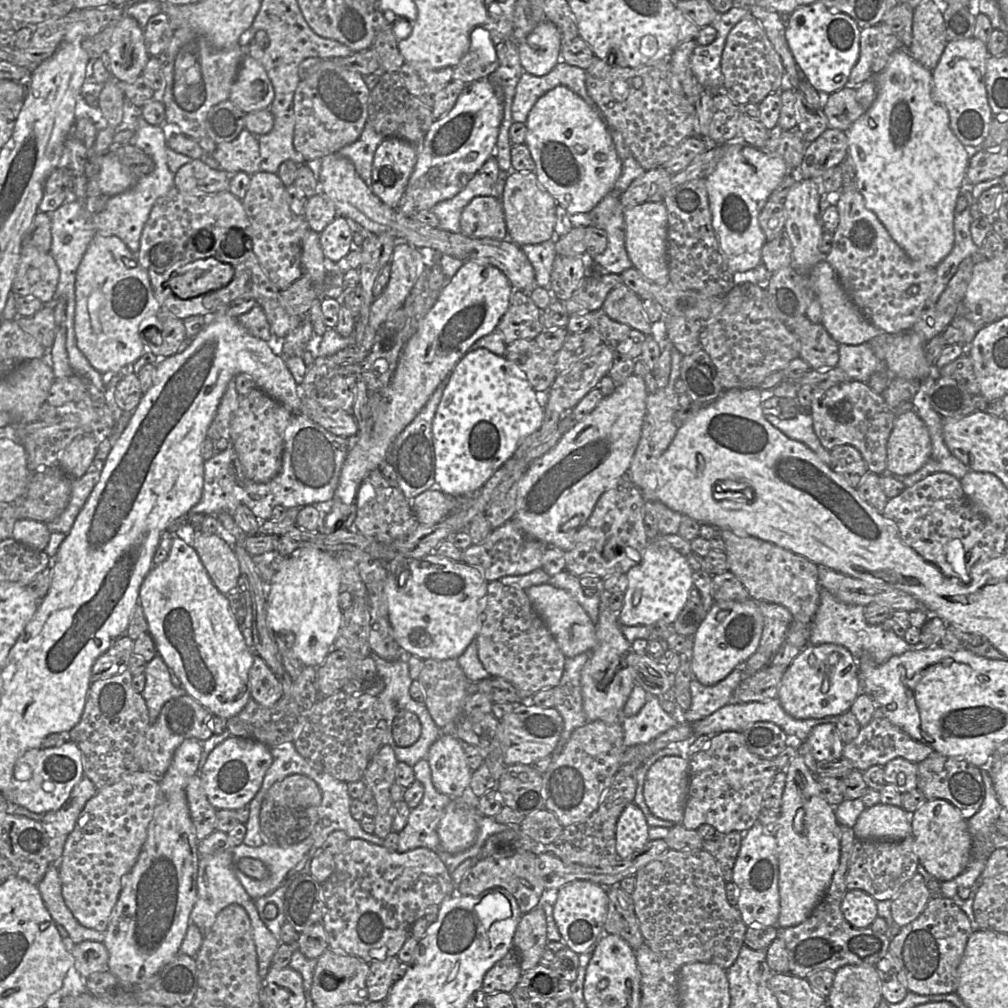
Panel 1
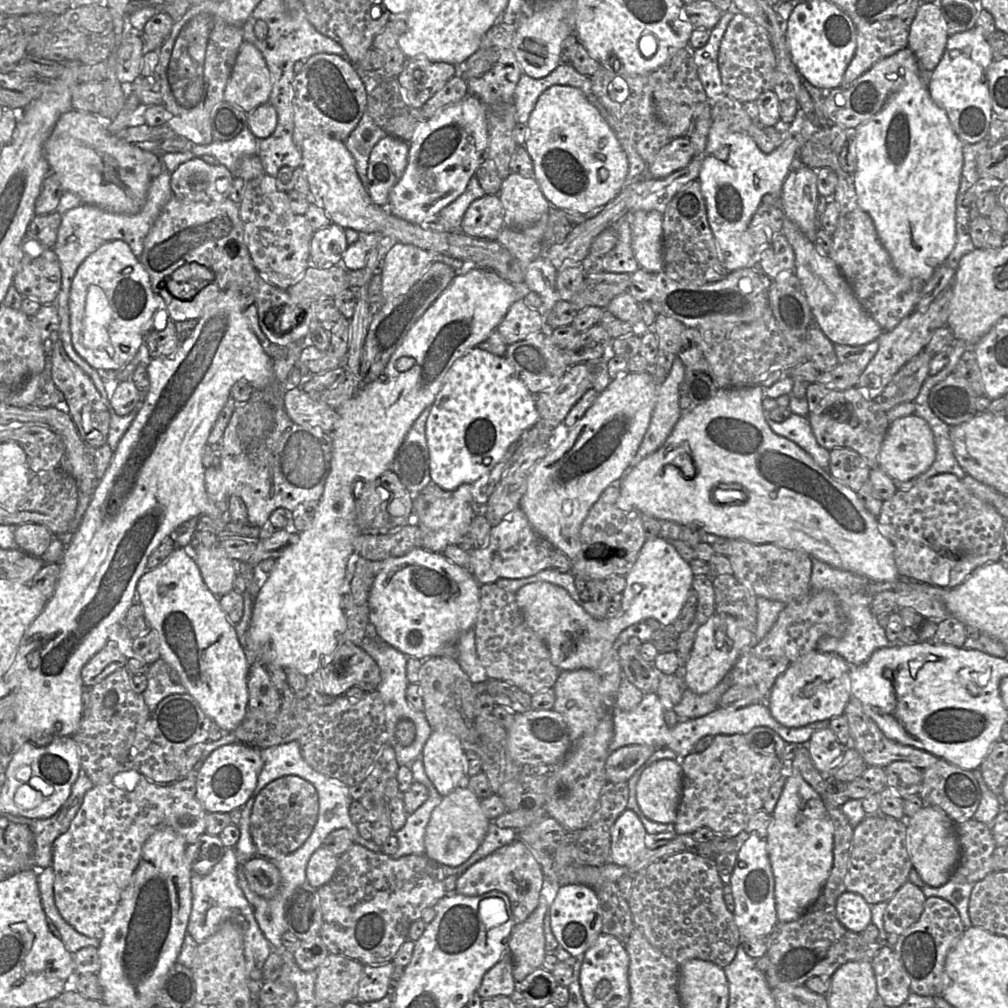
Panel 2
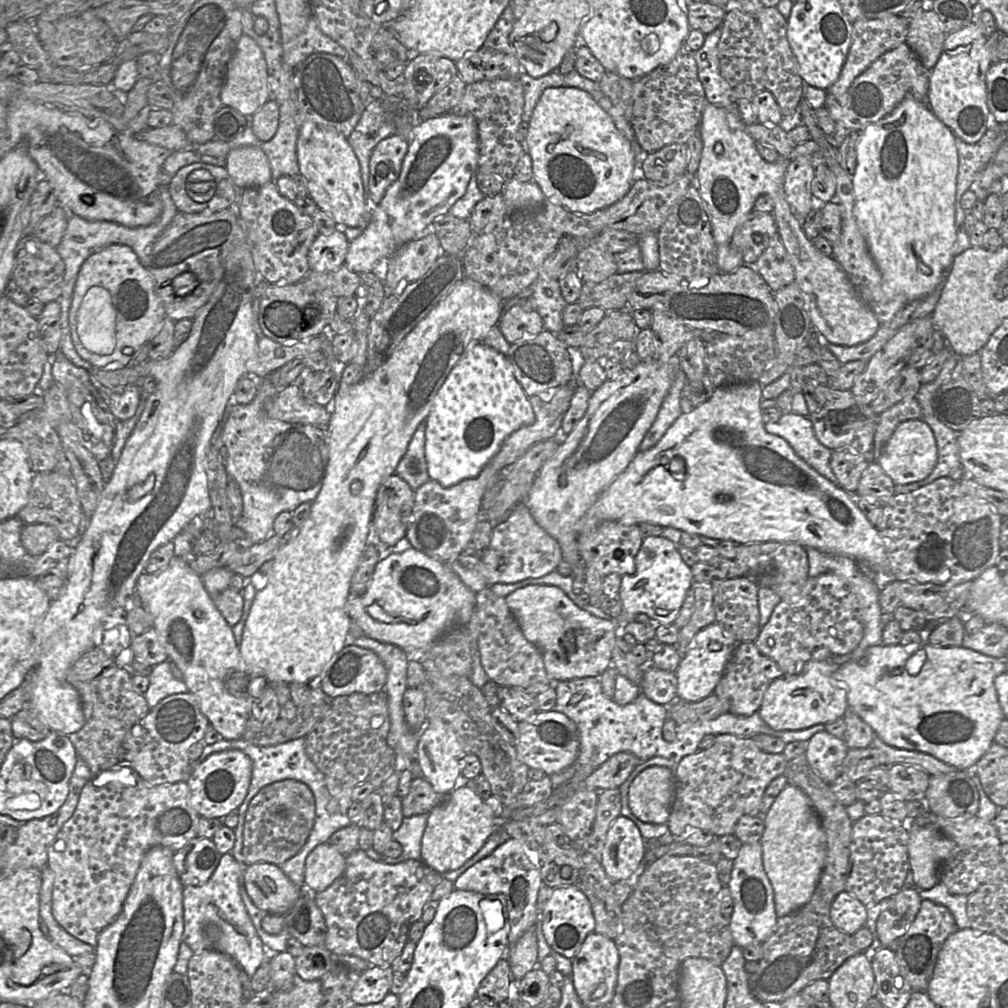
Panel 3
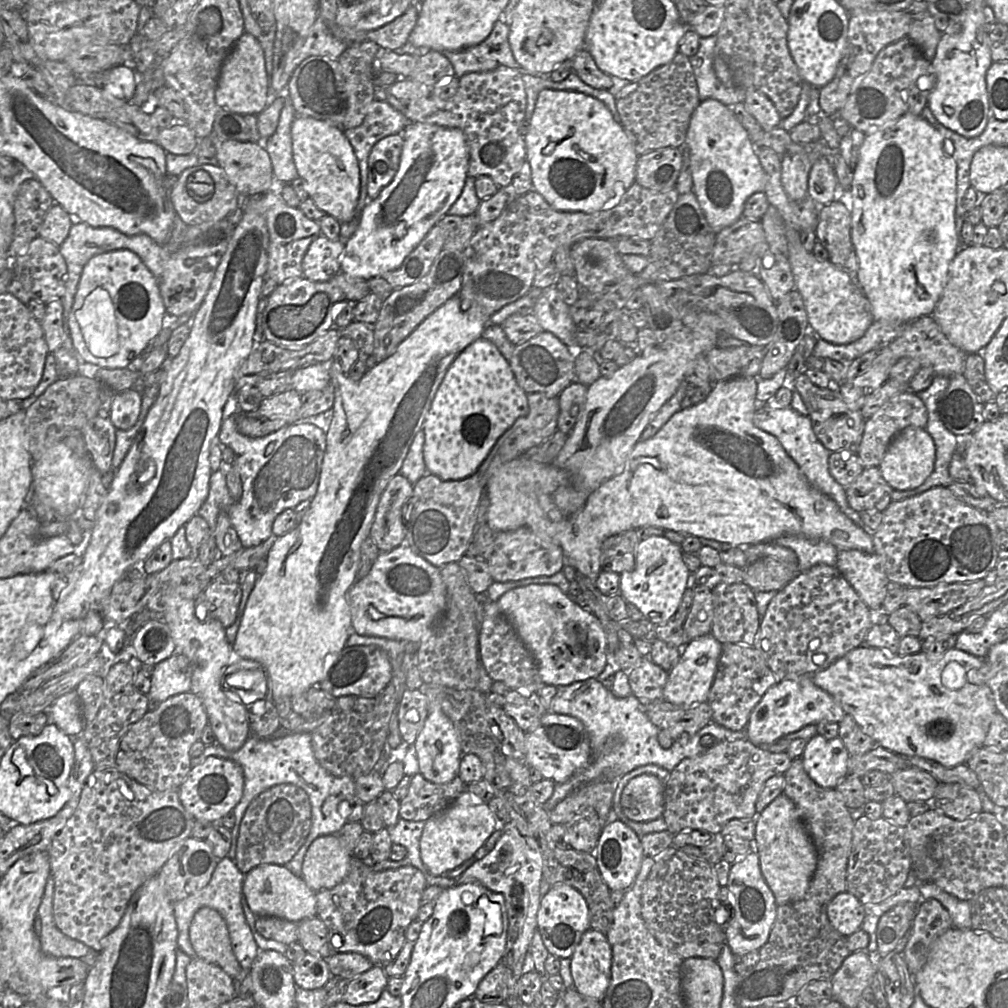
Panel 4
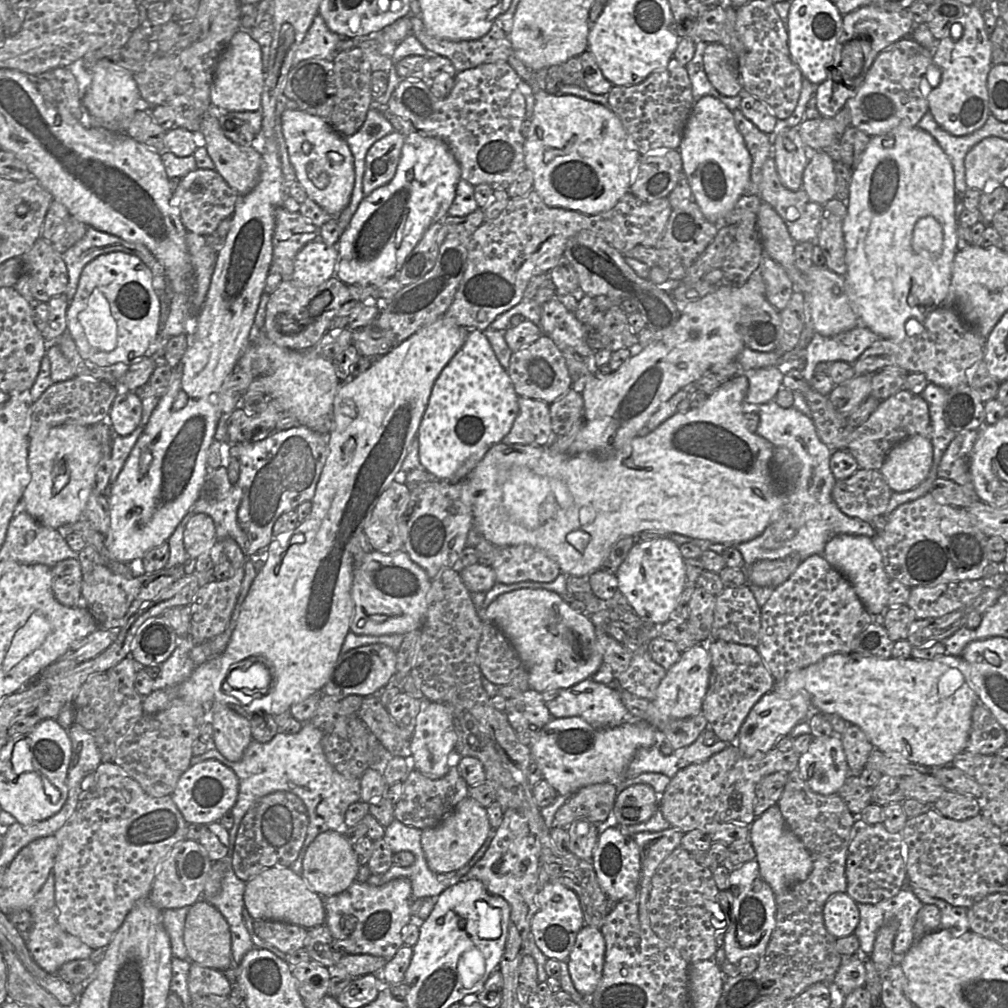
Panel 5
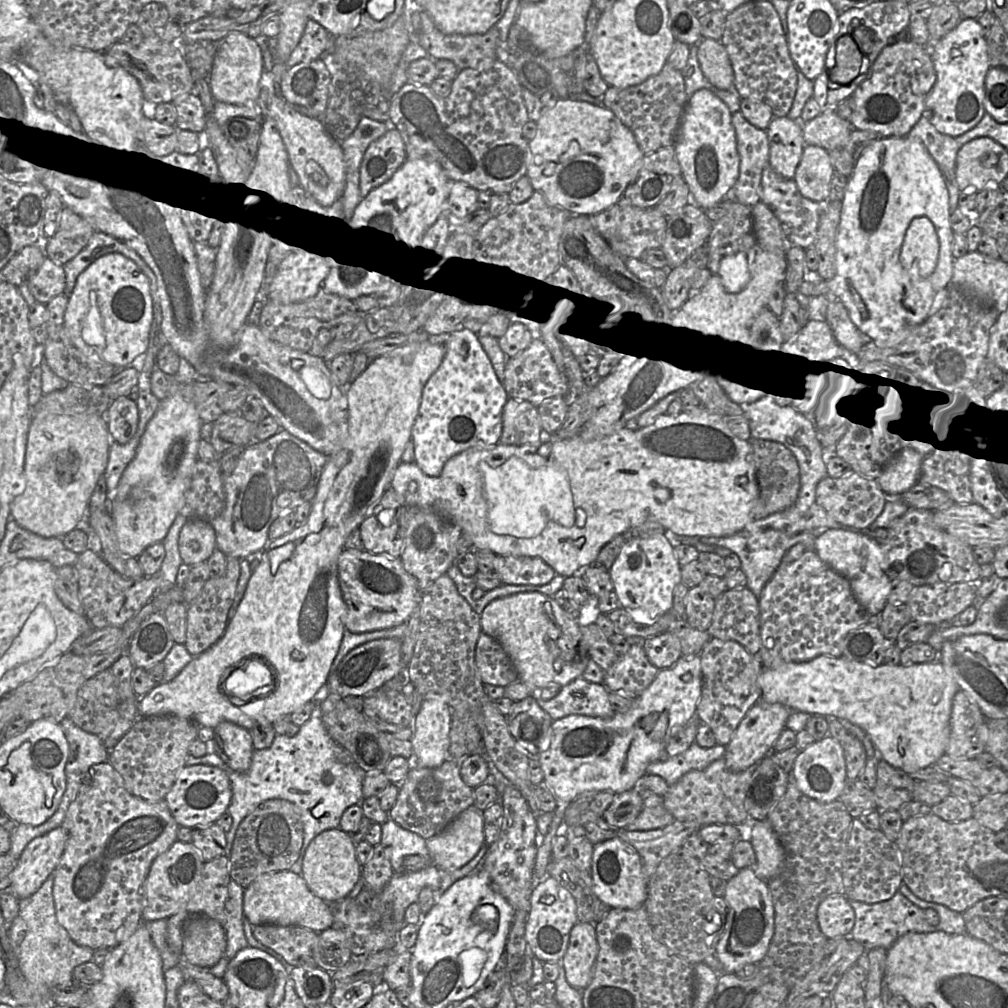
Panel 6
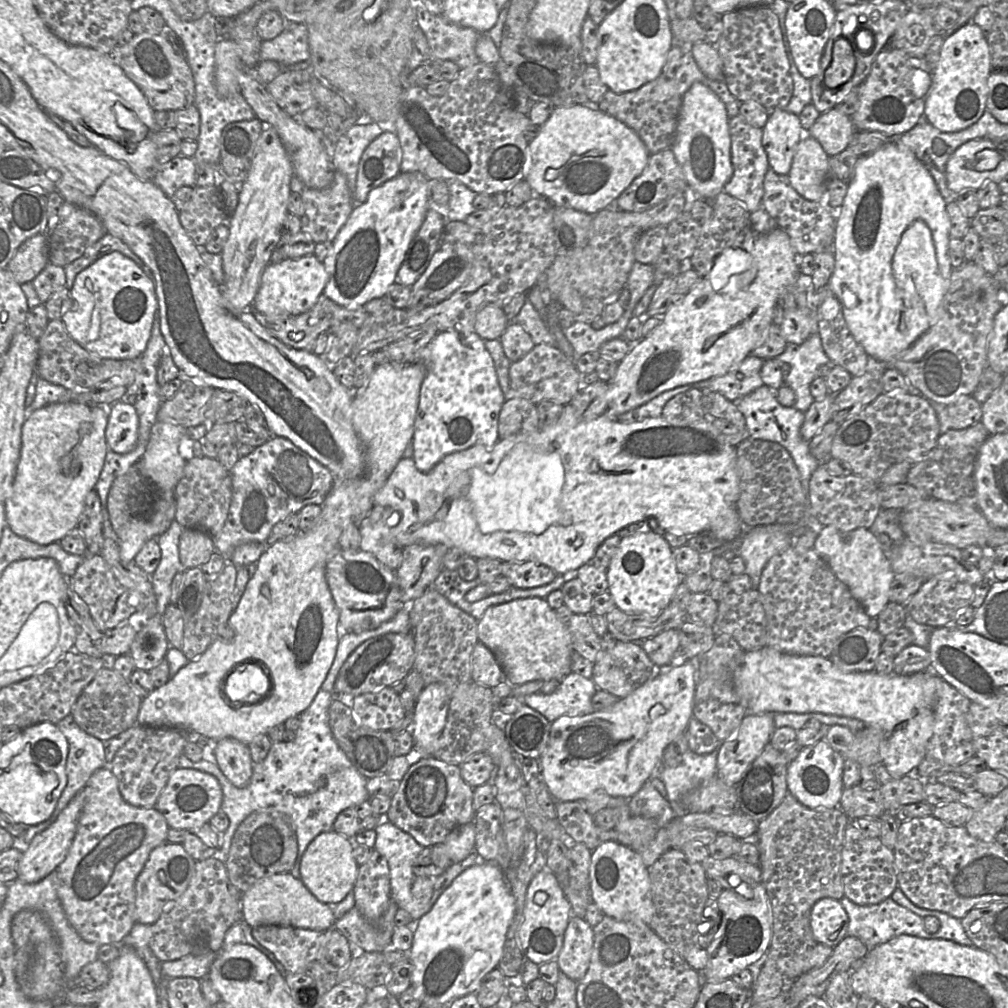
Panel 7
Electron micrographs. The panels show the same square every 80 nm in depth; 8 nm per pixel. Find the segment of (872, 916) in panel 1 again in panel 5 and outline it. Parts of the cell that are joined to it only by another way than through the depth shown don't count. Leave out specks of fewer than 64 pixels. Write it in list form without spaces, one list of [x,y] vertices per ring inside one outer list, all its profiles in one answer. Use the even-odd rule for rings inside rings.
[[[836,893],[830,897],[823,909],[827,931],[836,939],[854,934],[860,921],[857,903],[846,893]]]

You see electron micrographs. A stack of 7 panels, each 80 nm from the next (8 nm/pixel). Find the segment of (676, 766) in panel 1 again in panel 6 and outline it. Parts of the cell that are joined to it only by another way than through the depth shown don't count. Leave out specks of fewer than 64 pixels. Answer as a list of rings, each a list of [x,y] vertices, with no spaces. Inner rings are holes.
[[[634,789],[614,795],[602,817],[608,825],[624,828],[638,817],[643,808],[641,794]]]

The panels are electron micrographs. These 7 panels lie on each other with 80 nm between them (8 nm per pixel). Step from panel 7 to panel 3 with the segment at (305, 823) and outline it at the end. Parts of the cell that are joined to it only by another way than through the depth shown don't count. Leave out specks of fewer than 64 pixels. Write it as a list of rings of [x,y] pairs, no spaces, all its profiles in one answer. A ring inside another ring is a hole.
[[[303,737],[273,746],[256,746],[242,738],[237,740],[222,739],[212,745],[205,745],[201,756],[191,763],[191,771],[203,763],[211,754],[226,750],[242,751],[252,761],[252,776],[250,786],[244,801],[237,809],[239,821],[243,819],[243,815],[248,803],[258,794],[262,788],[264,788],[263,785],[267,786],[277,781],[293,779],[306,784],[312,791],[315,798],[316,808],[316,816],[313,828],[306,843],[300,849],[300,851],[279,865],[281,870],[295,886],[297,886],[299,889],[306,887],[304,883],[304,868],[306,858],[309,853],[317,845],[326,843],[337,830],[351,824],[351,821],[348,817],[348,809],[353,802],[353,788],[338,783],[334,779],[325,775],[314,765],[314,763],[306,754],[305,738]]]

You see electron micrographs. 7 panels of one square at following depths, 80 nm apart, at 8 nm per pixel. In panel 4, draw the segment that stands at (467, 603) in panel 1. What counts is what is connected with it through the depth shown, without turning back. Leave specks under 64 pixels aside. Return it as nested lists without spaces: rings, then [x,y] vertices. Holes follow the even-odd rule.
[[[401,544],[390,552],[381,552],[370,572],[356,581],[349,591],[351,625],[362,636],[402,640],[419,644],[431,633],[446,607],[446,590],[440,569],[415,554],[407,544]]]

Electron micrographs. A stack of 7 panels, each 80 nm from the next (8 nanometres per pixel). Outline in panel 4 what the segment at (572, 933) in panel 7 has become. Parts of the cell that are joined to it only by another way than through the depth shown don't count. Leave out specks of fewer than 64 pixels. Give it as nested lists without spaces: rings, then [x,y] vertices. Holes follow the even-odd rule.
[[[588,929],[570,958],[573,987],[581,995],[602,1002],[611,978],[612,949],[606,936]]]

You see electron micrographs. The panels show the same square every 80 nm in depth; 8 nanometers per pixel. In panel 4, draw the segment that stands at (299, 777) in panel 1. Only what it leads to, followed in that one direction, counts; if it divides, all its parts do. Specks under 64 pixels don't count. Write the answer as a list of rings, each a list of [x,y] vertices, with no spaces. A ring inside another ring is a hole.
[[[283,783],[260,793],[247,807],[240,823],[235,864],[247,874],[262,864],[287,864],[304,844],[312,822],[308,794],[300,787]]]

